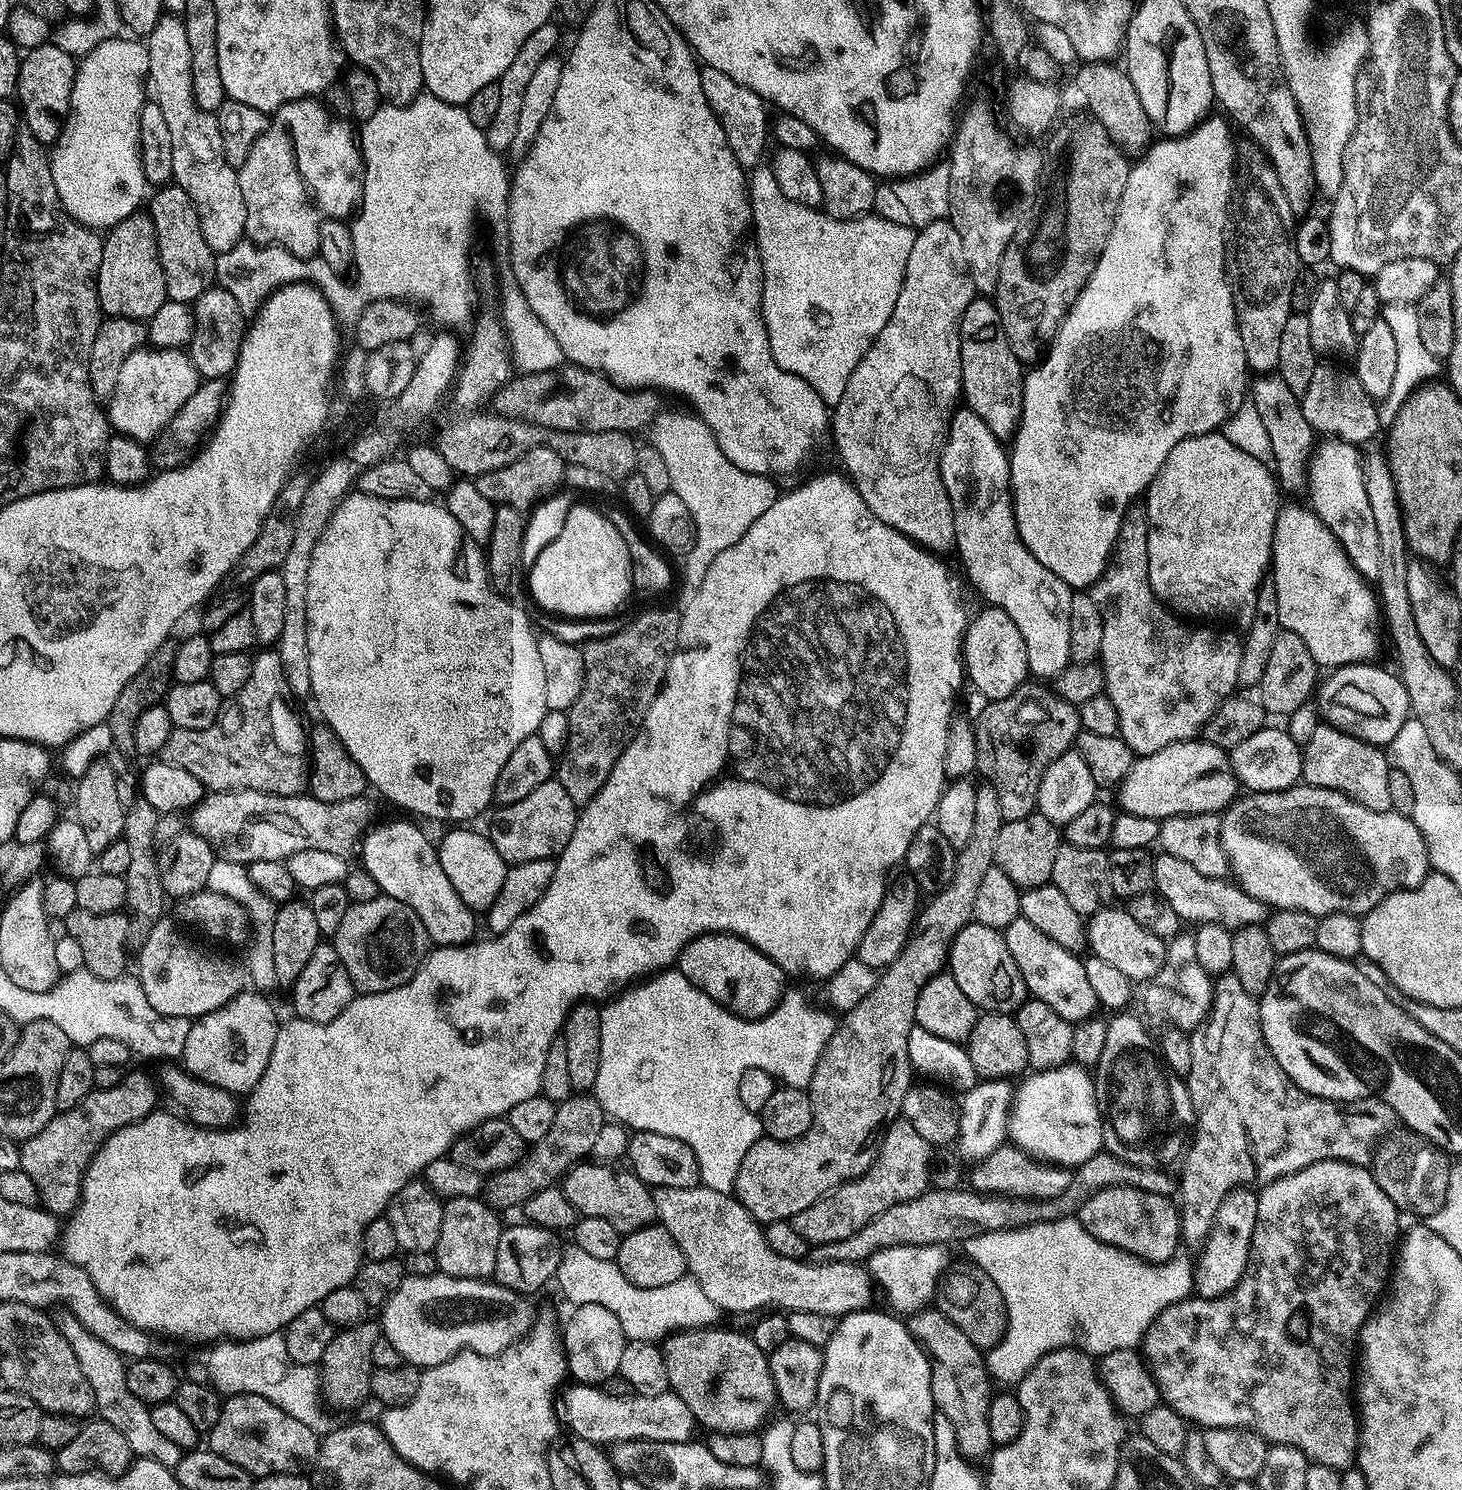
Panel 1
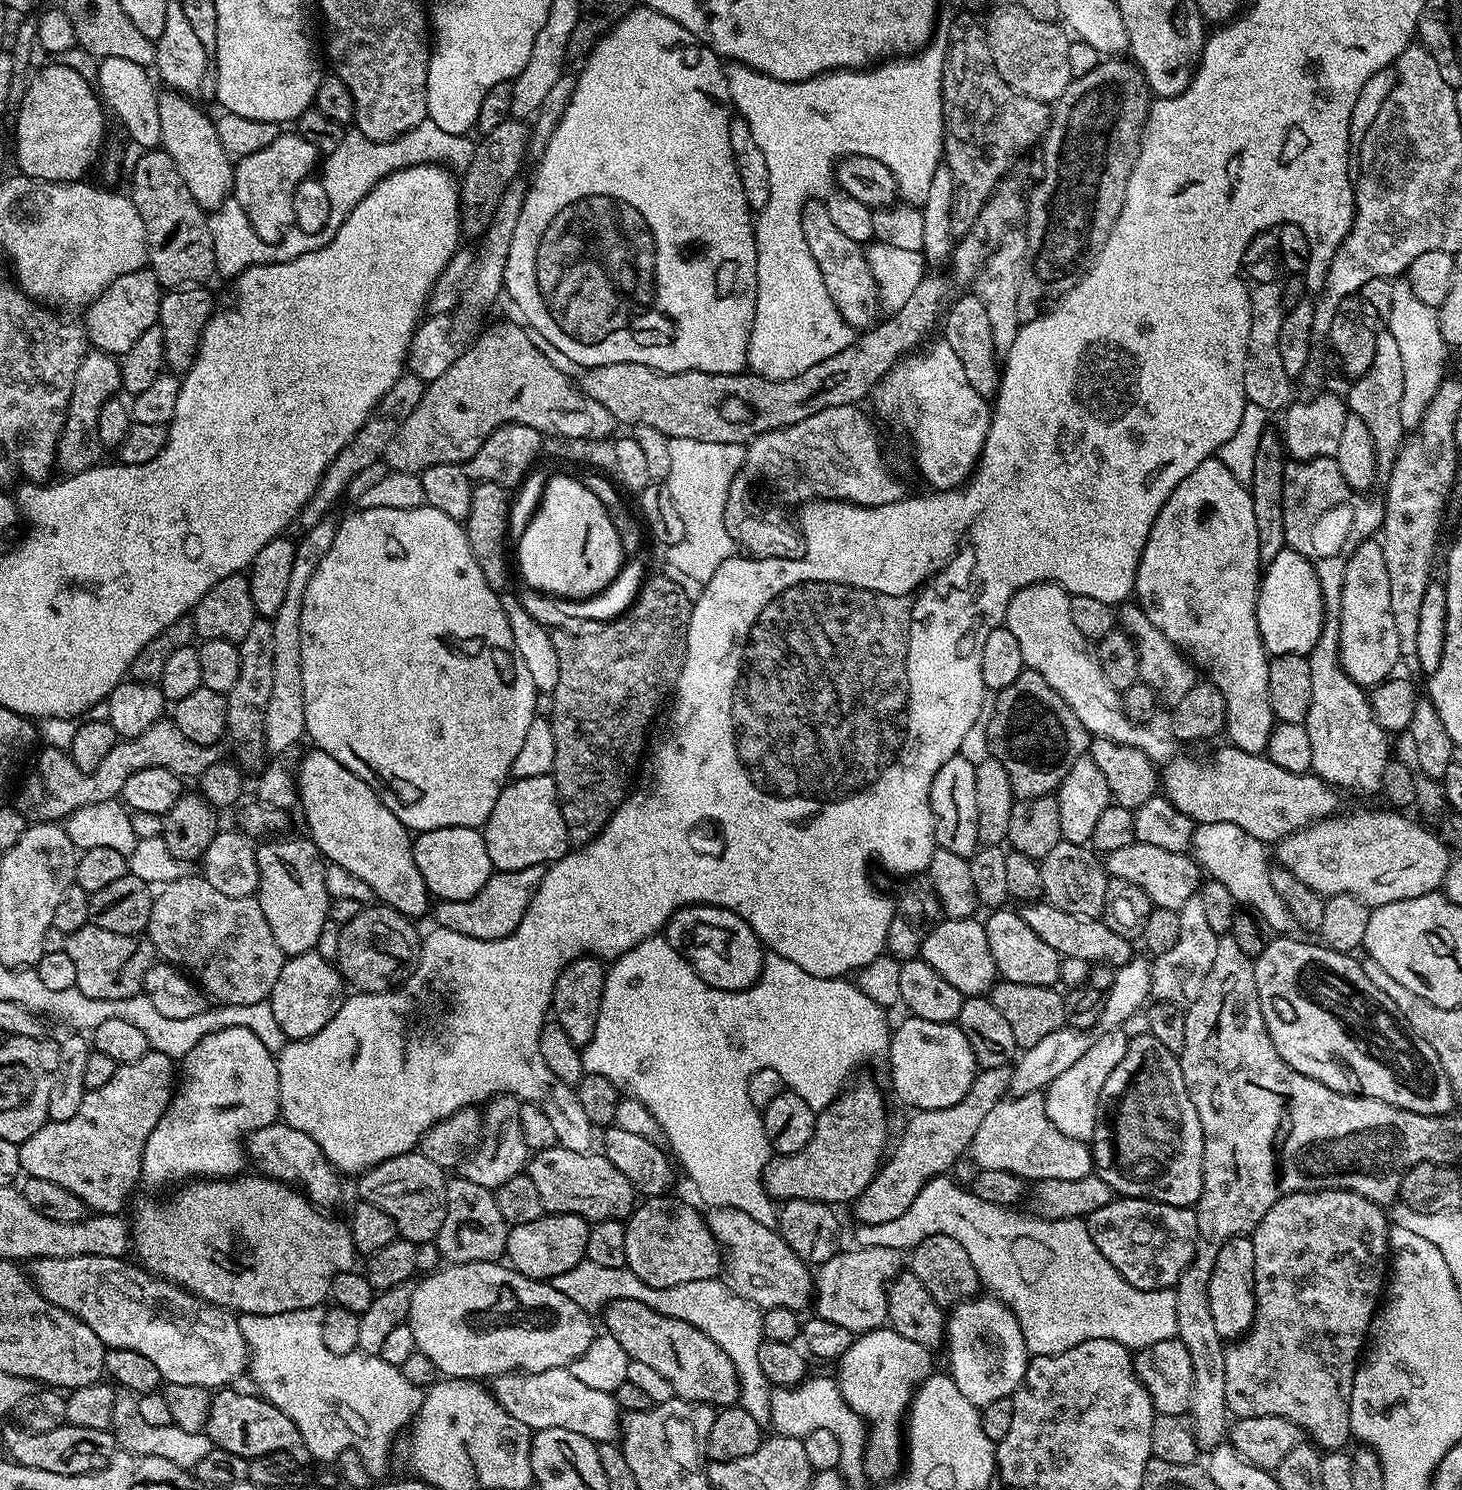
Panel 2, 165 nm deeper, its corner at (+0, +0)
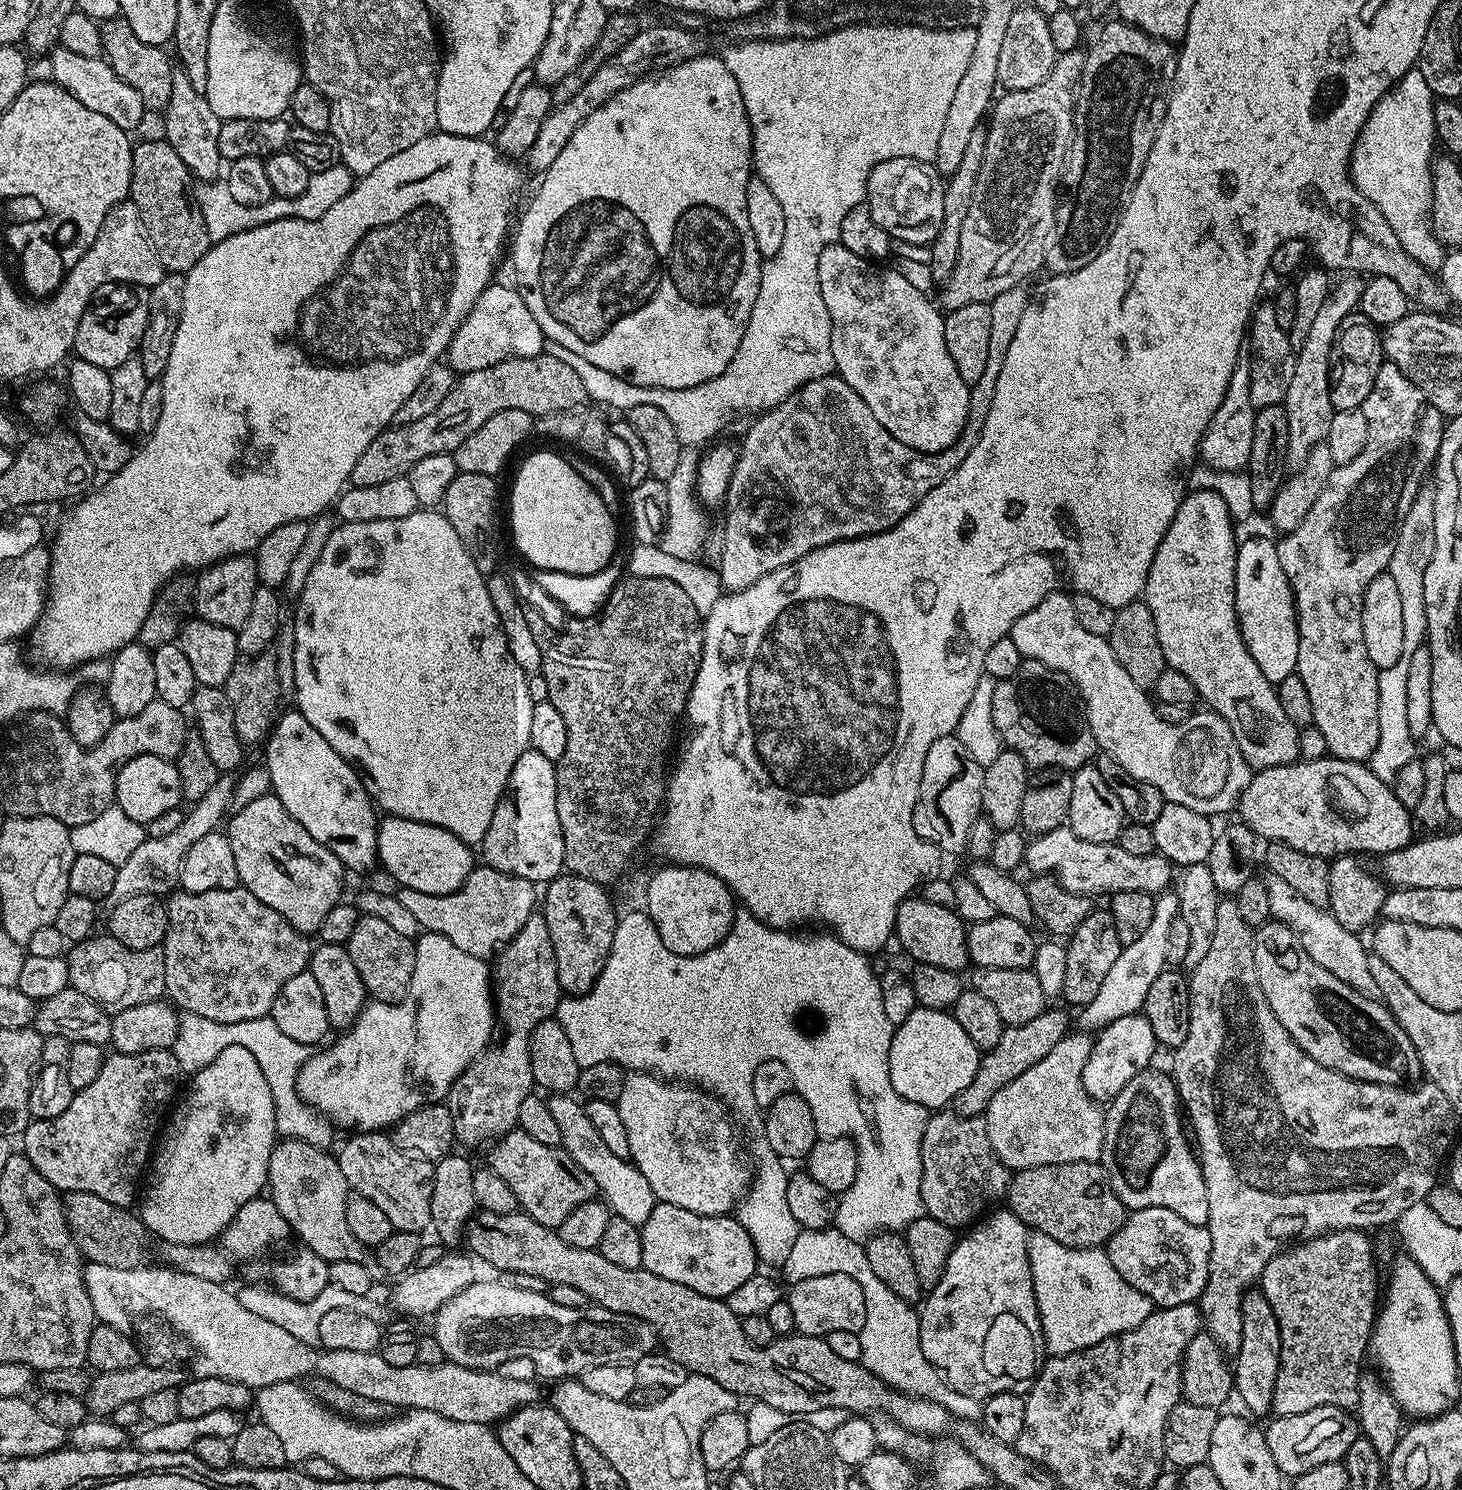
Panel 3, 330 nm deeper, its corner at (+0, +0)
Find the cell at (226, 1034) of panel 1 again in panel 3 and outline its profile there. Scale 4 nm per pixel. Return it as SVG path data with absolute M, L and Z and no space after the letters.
M226 1046L214 1062L191 1073L190 1080L192 1085L188 1088L188 1096L179 1097L180 1105L178 1100L171 1109L172 1121L168 1129L166 1124L155 1145L146 1183L138 1200L138 1215L140 1223L151 1235L152 1232L156 1235L157 1241L207 1244L226 1230L234 1214L238 1214L246 1202L257 1199L265 1191L270 1154L278 1143L276 1107L270 1094L270 1082L266 1082L262 1066L258 1066L258 1060L246 1050L246 1046Z

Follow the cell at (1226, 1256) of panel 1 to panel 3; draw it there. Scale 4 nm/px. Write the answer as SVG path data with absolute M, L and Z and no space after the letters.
M1249 1290L1242 1298L1242 1346L1238 1346L1234 1354L1234 1392L1237 1397L1240 1395L1245 1413L1253 1417L1267 1417L1272 1412L1274 1382L1278 1382L1279 1365L1278 1318L1274 1318L1274 1310L1270 1310L1270 1302L1266 1302L1263 1292Z

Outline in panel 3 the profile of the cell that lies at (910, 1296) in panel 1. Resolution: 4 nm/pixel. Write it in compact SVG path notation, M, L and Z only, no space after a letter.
M846 1274L807 1276L787 1289L786 1299L794 1313L796 1332L802 1336L826 1337L836 1330L859 1333L866 1322L866 1298L862 1286Z

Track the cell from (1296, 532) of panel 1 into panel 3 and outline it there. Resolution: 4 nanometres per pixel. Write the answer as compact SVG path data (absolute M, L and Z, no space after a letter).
M1252 536L1249 540L1239 541L1234 574L1234 602L1242 642L1246 642L1250 658L1258 662L1258 670L1262 670L1262 674L1266 674L1268 681L1274 685L1280 684L1282 678L1290 678L1296 671L1300 639L1294 594L1282 570L1282 562L1278 562L1275 539Z

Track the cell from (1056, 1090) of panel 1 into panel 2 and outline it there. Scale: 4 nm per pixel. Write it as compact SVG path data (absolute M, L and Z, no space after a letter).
M1104 1030L1101 1033L1101 1036L1093 1039L1090 1050L1086 1050L1086 1054L1082 1054L1082 1058L1078 1058L1070 1070L1058 1074L1058 1078L1054 1078L1043 1093L1046 1118L1050 1118L1050 1122L1062 1130L1062 1134L1085 1142L1091 1141L1096 1129L1102 1086L1106 1086L1106 1078L1110 1078L1114 1066L1126 1058L1130 1039L1129 1033L1124 1033L1124 1030Z

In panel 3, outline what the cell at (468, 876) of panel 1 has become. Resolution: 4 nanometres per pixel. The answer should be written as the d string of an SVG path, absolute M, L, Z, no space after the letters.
M385 815L378 824L379 867L385 868L400 888L418 890L422 894L450 894L466 882L472 873L473 849L462 838L450 834L442 826L426 822L414 822L410 818Z

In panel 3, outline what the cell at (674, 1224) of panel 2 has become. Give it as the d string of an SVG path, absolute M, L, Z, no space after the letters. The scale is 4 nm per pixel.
M657 1202L640 1234L642 1267L658 1278L690 1286L698 1294L727 1298L746 1278L757 1275L756 1247L735 1215L703 1216L682 1210L682 1206Z

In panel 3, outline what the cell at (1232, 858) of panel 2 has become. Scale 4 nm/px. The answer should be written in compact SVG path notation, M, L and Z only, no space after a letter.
M1268 872L1263 881L1266 891L1270 893L1272 920L1278 924L1285 924L1294 934L1294 938L1298 938L1302 950L1306 950L1306 954L1310 954L1310 958L1314 958L1318 966L1330 970L1334 978L1342 978L1346 986L1358 990L1363 996L1379 997L1380 991L1370 974L1368 961L1370 952L1365 941L1363 944L1357 933L1346 930L1346 926L1341 926L1338 918L1334 918L1334 914L1327 908L1319 908L1311 902L1306 902L1306 898L1299 896L1284 879L1278 878L1278 874Z

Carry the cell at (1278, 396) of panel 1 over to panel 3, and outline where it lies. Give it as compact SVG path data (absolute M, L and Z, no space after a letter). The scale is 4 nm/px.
M1387 362L1380 365L1378 378L1374 378L1374 390L1370 390L1363 410L1366 414L1367 433L1366 446L1362 446L1362 454L1358 454L1354 462L1336 465L1322 494L1318 494L1318 502L1310 506L1310 512L1306 514L1306 518L1302 518L1302 522L1298 522L1294 530L1283 533L1276 540L1276 549L1278 550L1278 562L1282 562L1282 570L1290 582L1290 590L1294 594L1296 603L1296 621L1300 641L1298 642L1298 662L1295 675L1300 676L1302 682L1306 682L1306 691L1310 694L1310 706L1314 709L1312 724L1318 730L1322 730L1329 756L1336 756L1340 760L1368 762L1371 761L1374 754L1374 746L1378 746L1378 678L1380 673L1374 666L1374 662L1370 662L1370 654L1366 654L1366 642L1362 638L1362 602L1366 594L1366 586L1370 586L1370 582L1374 582L1378 574L1388 571L1388 563L1394 554L1394 542L1398 542L1398 530L1402 526L1402 518L1406 518L1406 514L1410 511L1410 502L1414 502L1414 494L1418 494L1420 487L1427 481L1424 479L1427 476L1429 479L1433 471L1436 455L1442 442L1446 417L1428 401L1426 394L1422 394L1422 390L1418 390L1418 386L1414 386L1414 382L1410 382L1410 378L1406 378L1406 374L1402 374L1402 370L1398 370L1398 366Z

